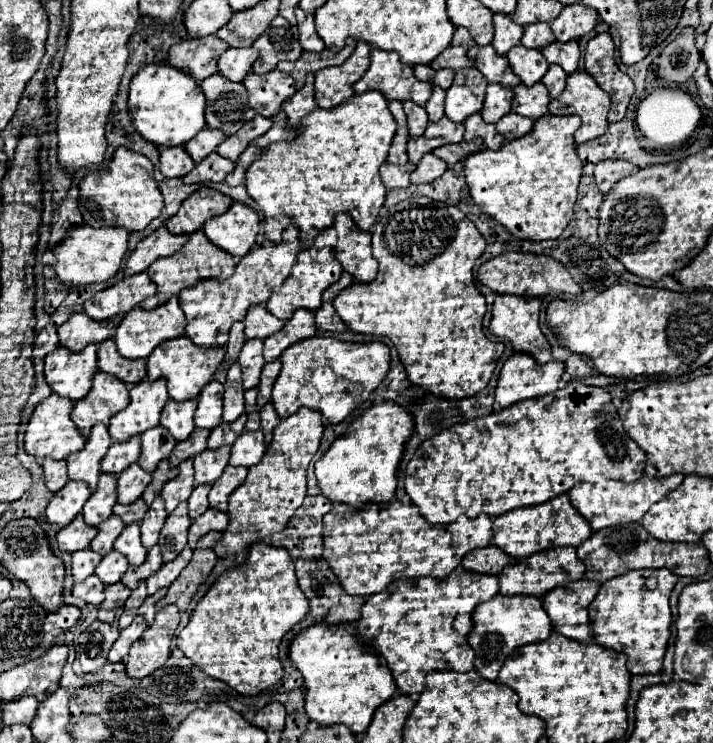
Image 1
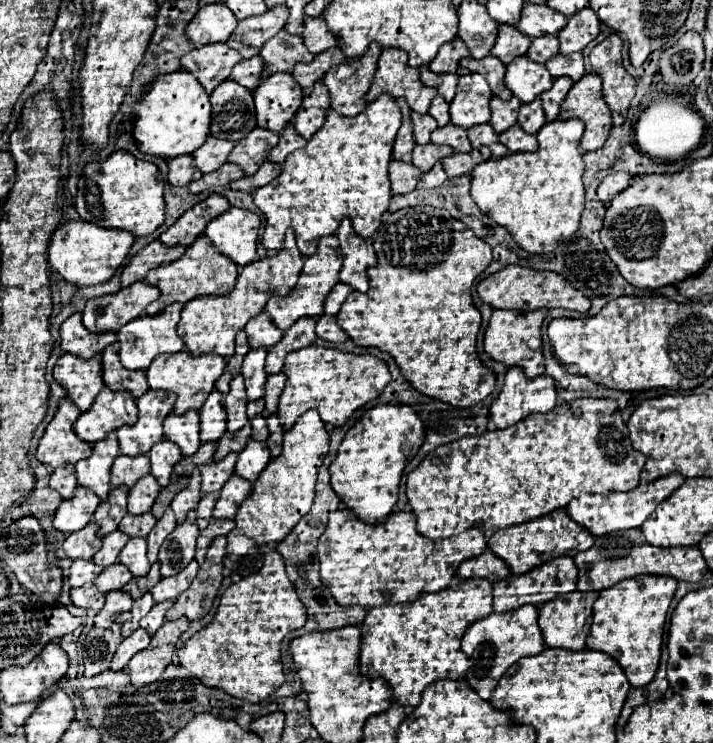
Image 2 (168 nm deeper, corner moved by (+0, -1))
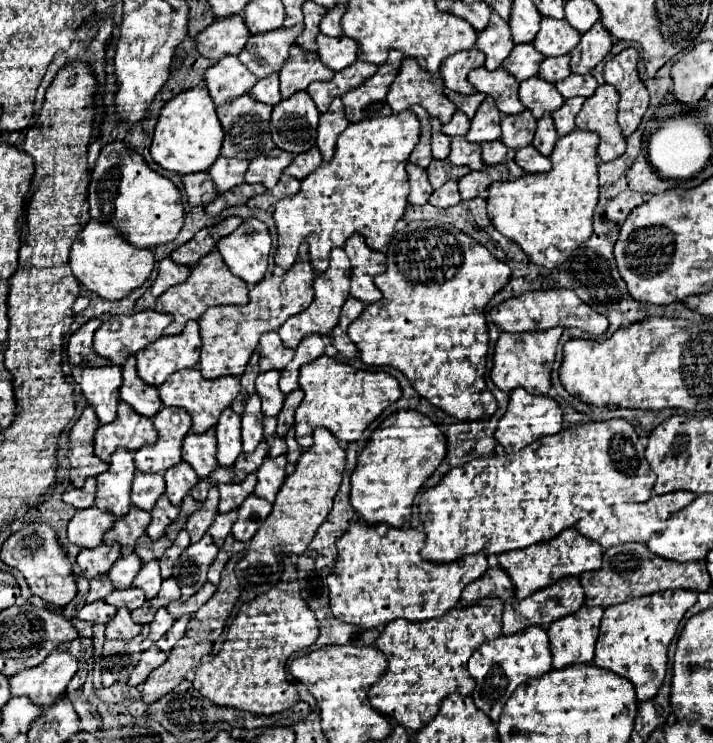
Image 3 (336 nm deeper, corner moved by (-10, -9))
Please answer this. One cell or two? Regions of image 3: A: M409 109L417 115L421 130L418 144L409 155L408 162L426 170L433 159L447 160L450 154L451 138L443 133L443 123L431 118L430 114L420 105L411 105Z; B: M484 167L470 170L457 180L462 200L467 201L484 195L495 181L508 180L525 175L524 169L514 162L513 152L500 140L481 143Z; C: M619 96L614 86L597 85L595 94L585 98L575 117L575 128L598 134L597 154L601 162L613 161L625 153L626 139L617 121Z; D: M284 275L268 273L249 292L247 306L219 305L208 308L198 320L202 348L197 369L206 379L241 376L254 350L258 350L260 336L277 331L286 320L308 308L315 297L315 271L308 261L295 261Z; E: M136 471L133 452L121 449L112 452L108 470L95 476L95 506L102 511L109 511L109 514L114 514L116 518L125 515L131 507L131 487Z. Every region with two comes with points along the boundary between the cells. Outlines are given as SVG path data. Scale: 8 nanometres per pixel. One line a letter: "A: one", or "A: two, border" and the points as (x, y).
A: two, border (431, 118), (429, 147), (433, 158)
B: two, border (485, 164), (502, 162), (511, 177)
C: one
D: one
E: one

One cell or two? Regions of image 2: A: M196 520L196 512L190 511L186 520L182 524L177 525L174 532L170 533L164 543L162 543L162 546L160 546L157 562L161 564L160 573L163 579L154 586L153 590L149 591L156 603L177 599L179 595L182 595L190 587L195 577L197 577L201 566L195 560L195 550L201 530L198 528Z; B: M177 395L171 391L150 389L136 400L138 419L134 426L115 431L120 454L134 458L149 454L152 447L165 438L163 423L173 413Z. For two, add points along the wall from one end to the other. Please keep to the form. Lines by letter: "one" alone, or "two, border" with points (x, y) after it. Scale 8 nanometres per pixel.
A: two, border (194, 560), (176, 574), (163, 578)
B: one

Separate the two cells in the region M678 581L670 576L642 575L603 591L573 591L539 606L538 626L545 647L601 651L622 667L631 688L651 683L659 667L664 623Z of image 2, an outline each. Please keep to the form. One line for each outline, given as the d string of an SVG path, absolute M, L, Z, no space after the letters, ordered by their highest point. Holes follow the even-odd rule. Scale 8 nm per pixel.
M642 575L599 591L599 597L593 605L585 648L601 651L615 659L626 674L631 688L645 687L656 675L665 632L664 623L677 586L678 581L670 576Z
M573 591L573 593L560 595L539 606L538 626L542 630L545 647L558 648L569 651L582 651L585 649L586 636L590 632L593 605L599 597L597 591Z

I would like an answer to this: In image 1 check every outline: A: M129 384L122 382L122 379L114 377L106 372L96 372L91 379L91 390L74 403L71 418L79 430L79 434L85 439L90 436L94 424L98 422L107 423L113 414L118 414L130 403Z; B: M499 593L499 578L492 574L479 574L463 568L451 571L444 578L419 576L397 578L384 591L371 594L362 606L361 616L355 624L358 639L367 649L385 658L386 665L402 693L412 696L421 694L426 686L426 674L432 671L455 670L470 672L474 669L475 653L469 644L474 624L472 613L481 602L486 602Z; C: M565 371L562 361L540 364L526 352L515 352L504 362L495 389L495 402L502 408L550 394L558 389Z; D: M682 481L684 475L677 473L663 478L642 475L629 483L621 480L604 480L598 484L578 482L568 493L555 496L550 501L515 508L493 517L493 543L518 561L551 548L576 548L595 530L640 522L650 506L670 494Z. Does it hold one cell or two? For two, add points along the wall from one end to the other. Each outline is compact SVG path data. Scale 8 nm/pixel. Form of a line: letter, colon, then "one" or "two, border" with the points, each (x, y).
A: one
B: one
C: one
D: two, border (568, 493), (569, 501), (585, 519), (592, 531)

